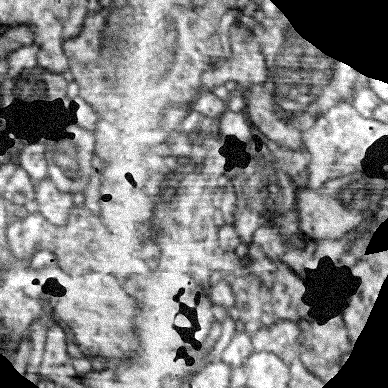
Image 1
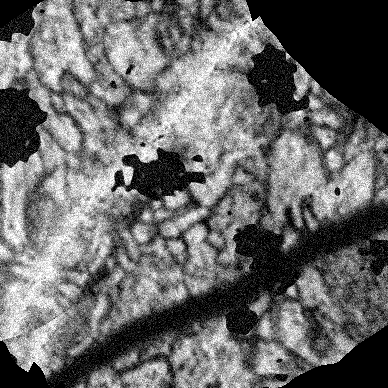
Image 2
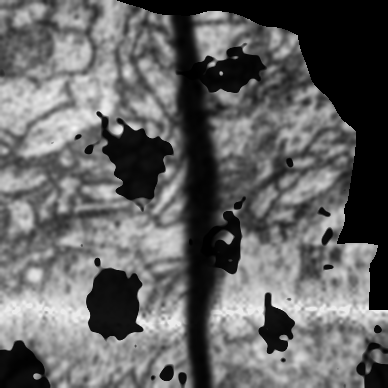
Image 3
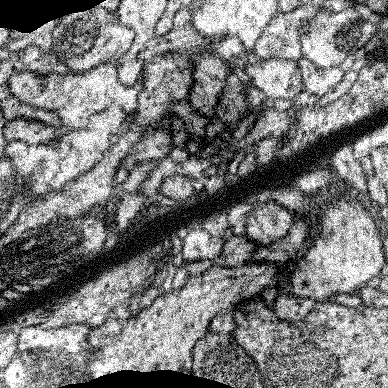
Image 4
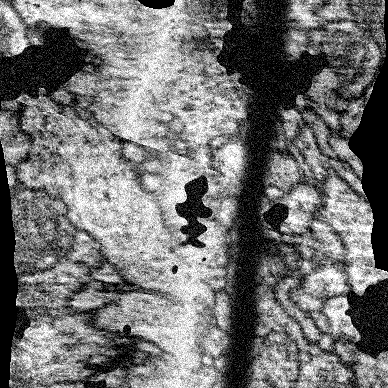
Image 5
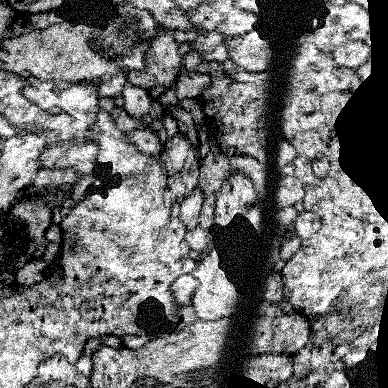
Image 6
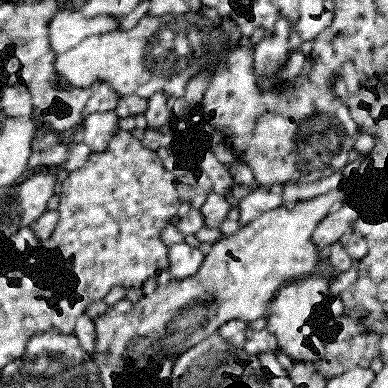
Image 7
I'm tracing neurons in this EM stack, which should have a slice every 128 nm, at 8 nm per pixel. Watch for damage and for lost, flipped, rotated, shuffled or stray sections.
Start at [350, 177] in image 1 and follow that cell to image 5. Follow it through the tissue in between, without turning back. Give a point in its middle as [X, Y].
[346, 63]

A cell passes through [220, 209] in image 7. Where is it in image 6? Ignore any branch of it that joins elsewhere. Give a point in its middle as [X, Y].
[189, 210]

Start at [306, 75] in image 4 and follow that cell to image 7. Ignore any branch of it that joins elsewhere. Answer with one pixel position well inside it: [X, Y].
[269, 56]

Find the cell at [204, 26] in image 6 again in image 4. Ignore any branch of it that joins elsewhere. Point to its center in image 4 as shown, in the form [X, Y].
[283, 39]

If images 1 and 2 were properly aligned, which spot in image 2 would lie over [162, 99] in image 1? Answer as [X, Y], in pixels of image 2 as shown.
[156, 277]

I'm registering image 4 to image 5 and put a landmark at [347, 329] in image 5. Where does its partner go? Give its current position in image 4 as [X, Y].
[335, 41]

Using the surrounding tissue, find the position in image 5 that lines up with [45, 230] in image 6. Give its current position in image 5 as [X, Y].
[214, 31]

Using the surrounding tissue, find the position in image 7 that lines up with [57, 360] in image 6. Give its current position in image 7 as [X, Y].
[56, 333]

